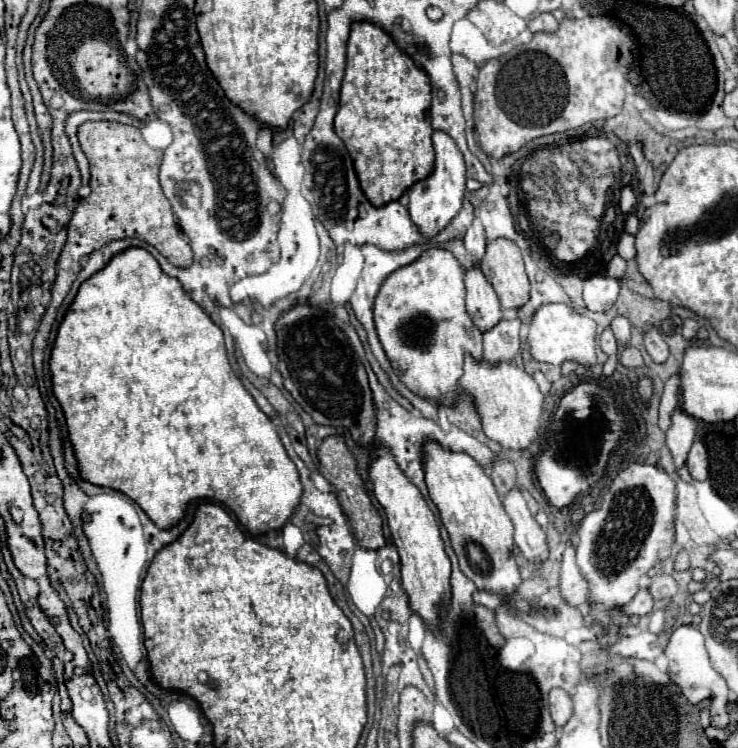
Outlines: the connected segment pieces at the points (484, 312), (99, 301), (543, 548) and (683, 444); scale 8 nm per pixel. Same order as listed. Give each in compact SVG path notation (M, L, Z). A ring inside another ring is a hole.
M480 268L468 270L464 282L466 282L466 310L476 328L480 332L488 332L500 320L504 320L498 296L490 282L484 278Z
M128 248L122 254L116 254L116 258L112 258L112 262L104 270L96 272L92 278L88 278L80 286L68 314L64 316L64 320L58 328L56 342L52 348L52 358L50 358L50 372L52 372L52 390L64 410L70 440L74 444L74 452L76 452L76 458L80 464L82 478L92 484L124 492L162 530L176 526L184 518L188 504L194 500L214 500L214 502L224 504L226 508L230 508L236 514L237 521L252 534L280 530L290 520L296 506L300 504L302 482L300 482L298 470L296 470L294 462L288 458L288 454L280 442L276 426L258 408L254 398L242 386L240 378L232 372L228 356L226 356L226 348L224 348L222 330L184 292L184 288L180 286L180 282L176 278L170 278L160 270L154 256L150 256L144 248Z
M514 488L502 498L504 510L514 524L514 542L520 552L534 564L542 564L548 558L548 542L546 532L530 514L526 500L522 498L520 490Z
M676 410L672 414L672 426L666 432L666 444L674 456L674 466L680 468L686 464L688 458L688 450L692 446L696 438L696 426L694 426L694 418L684 414L684 410Z

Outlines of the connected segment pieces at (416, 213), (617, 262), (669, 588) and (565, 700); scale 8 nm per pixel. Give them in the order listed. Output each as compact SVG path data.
M434 132L432 142L434 142L434 150L436 150L434 172L426 180L416 182L408 190L408 196L410 196L408 212L410 212L412 222L418 226L420 234L424 238L434 238L440 230L444 230L452 222L452 218L460 212L462 200L466 194L466 166L464 166L464 158L462 158L458 146L444 132Z
M614 256L614 258L610 260L608 268L606 268L606 276L618 280L618 278L624 276L624 272L626 272L626 260L620 258L620 256Z
M656 574L652 578L652 584L650 584L650 592L656 600L660 598L672 598L676 594L678 586L676 586L676 580L672 576L666 576L666 574Z
M554 688L550 692L550 712L556 726L564 726L572 714L572 700L566 690Z

